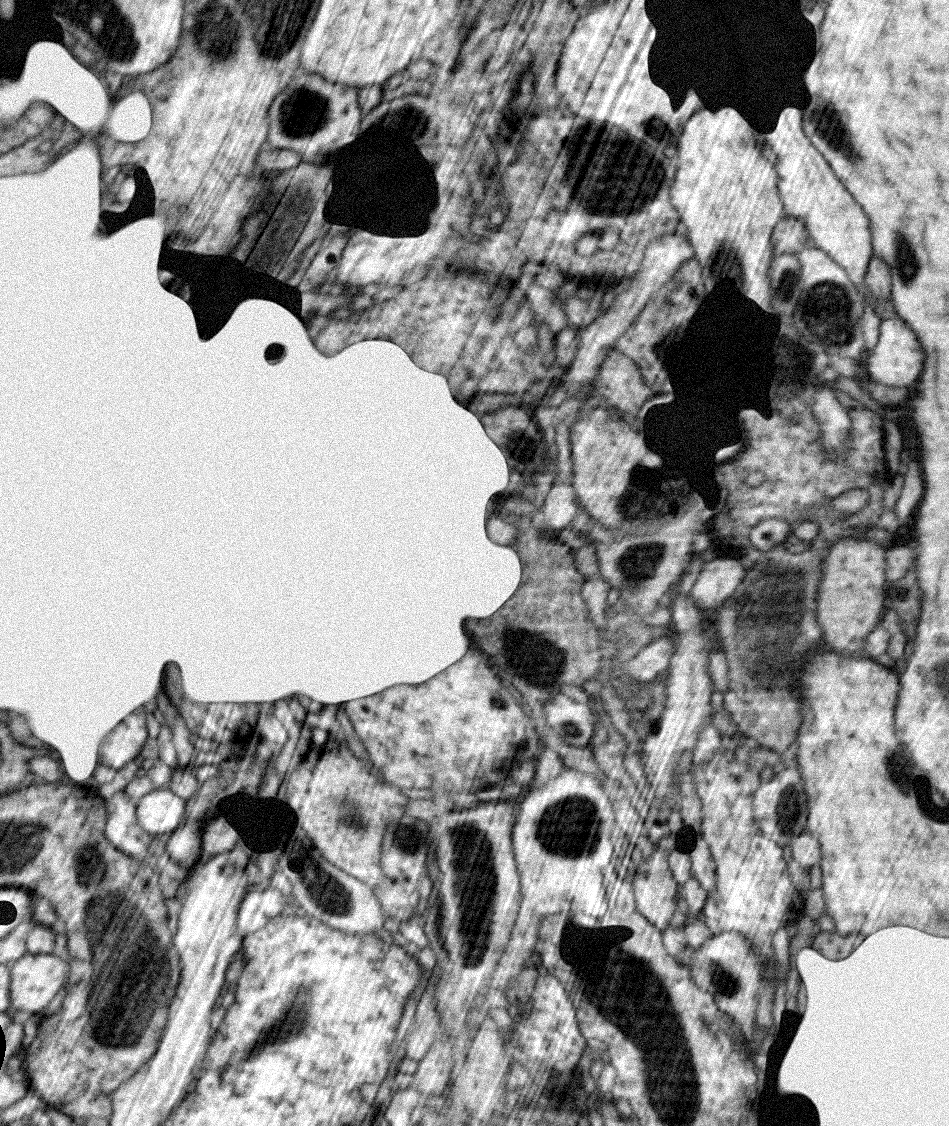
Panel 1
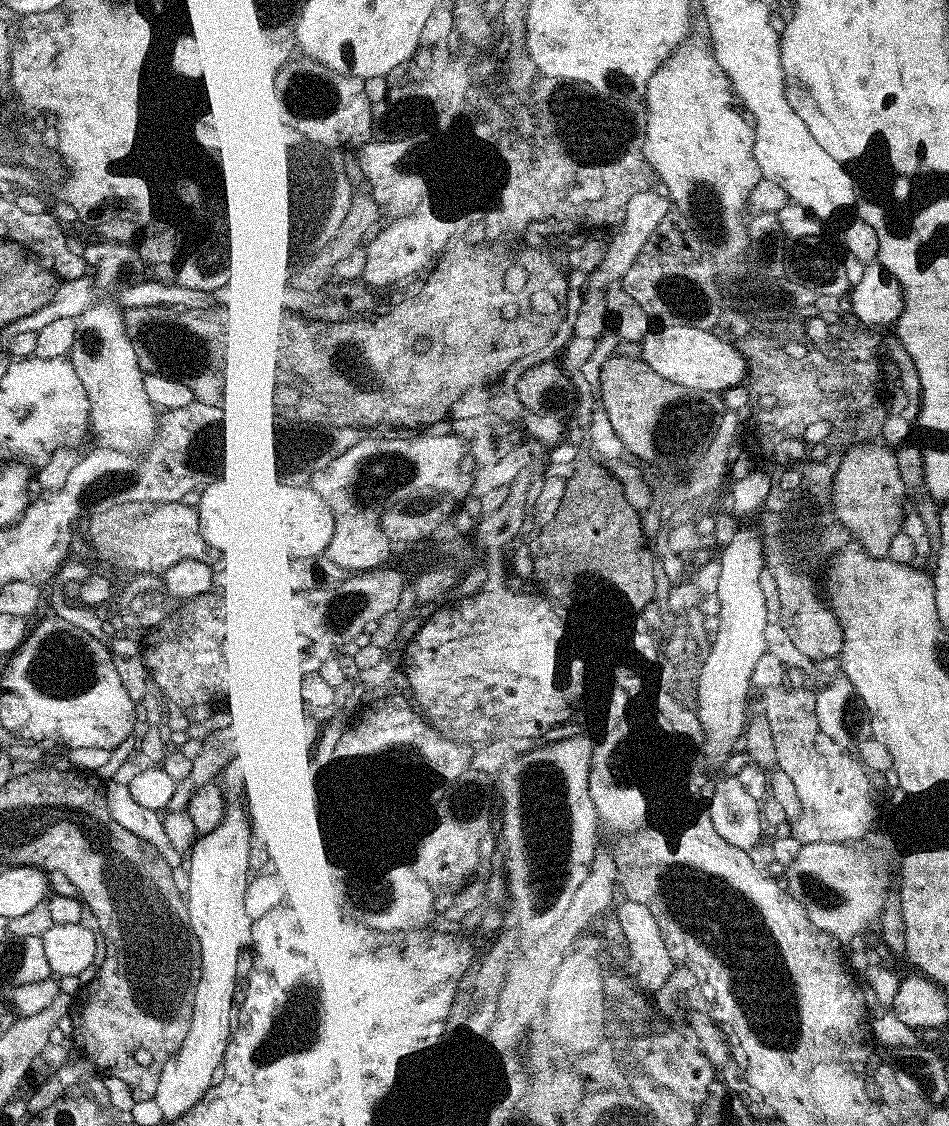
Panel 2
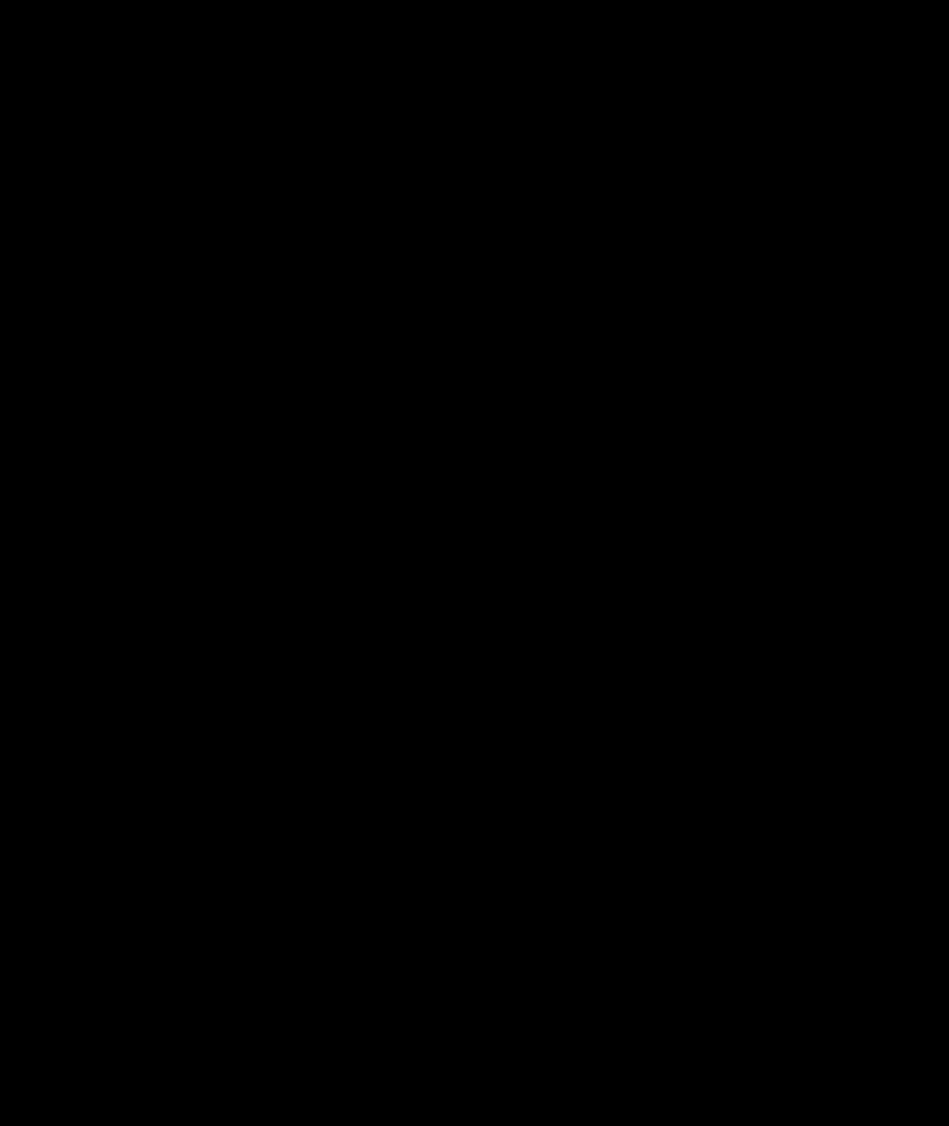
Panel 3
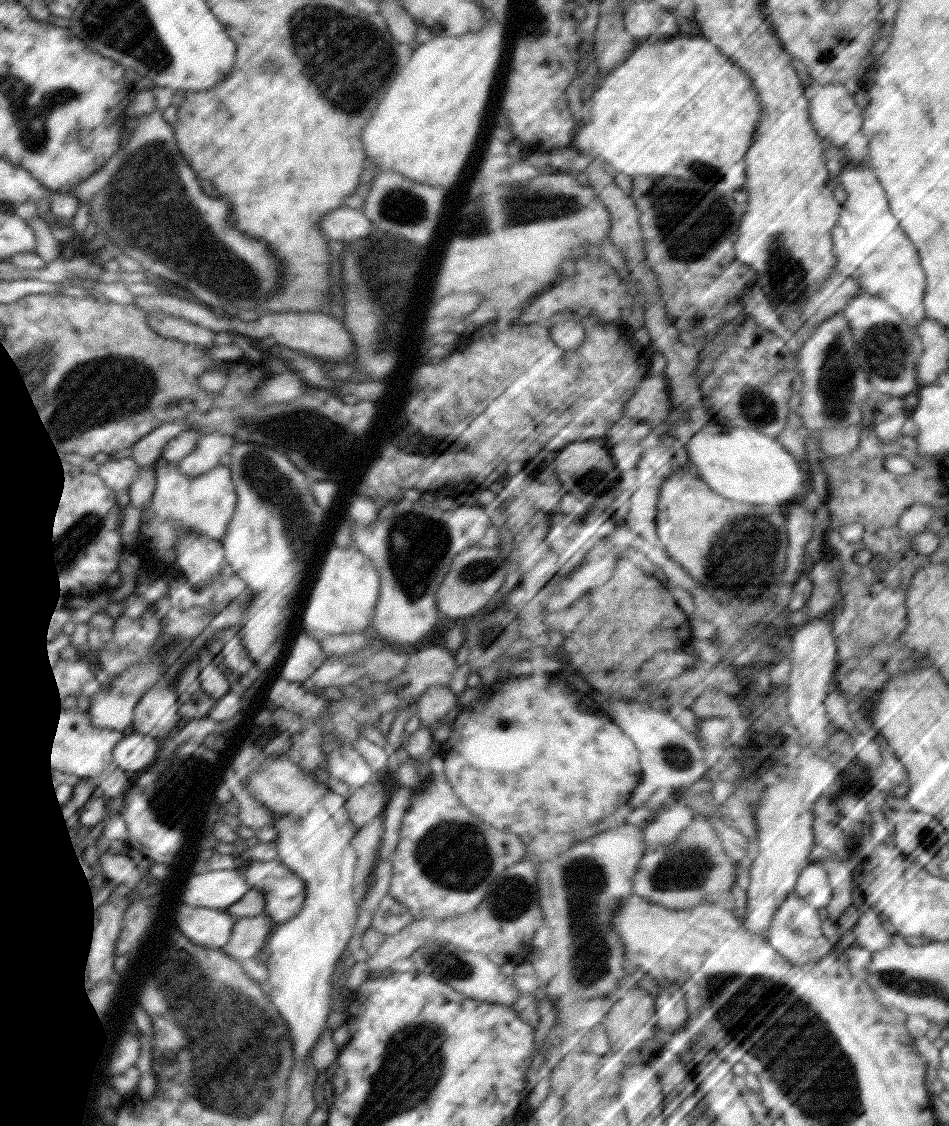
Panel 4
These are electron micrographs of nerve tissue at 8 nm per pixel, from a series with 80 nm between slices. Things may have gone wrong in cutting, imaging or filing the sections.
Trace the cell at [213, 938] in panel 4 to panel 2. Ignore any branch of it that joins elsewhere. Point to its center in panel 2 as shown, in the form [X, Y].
[142, 823]

